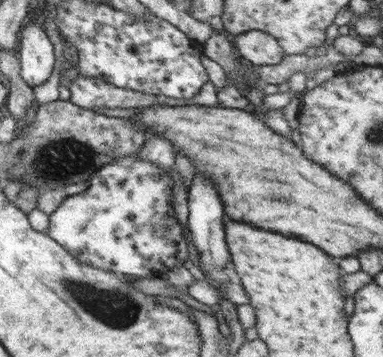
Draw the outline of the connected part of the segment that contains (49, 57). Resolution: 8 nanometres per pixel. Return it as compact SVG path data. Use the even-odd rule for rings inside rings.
M36 23L21 28L17 49L21 79L33 89L47 81L55 68L55 50L45 30Z

